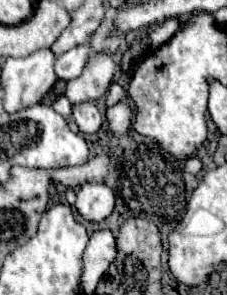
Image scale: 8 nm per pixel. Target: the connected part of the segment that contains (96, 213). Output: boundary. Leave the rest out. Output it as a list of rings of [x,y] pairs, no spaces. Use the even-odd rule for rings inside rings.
[[[85,183],[77,189],[75,209],[91,223],[105,221],[115,207],[115,195],[105,183]]]

